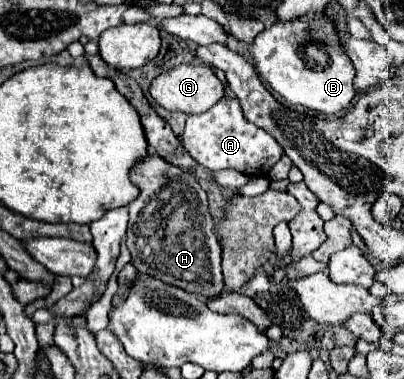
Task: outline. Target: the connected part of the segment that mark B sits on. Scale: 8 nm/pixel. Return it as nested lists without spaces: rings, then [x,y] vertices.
[[[326,16],[322,20],[296,18],[292,22],[272,24],[256,36],[254,44],[238,42],[238,48],[250,52],[262,78],[266,78],[272,90],[290,104],[330,116],[348,110],[356,96],[356,70],[340,42],[336,48],[336,26]]]

